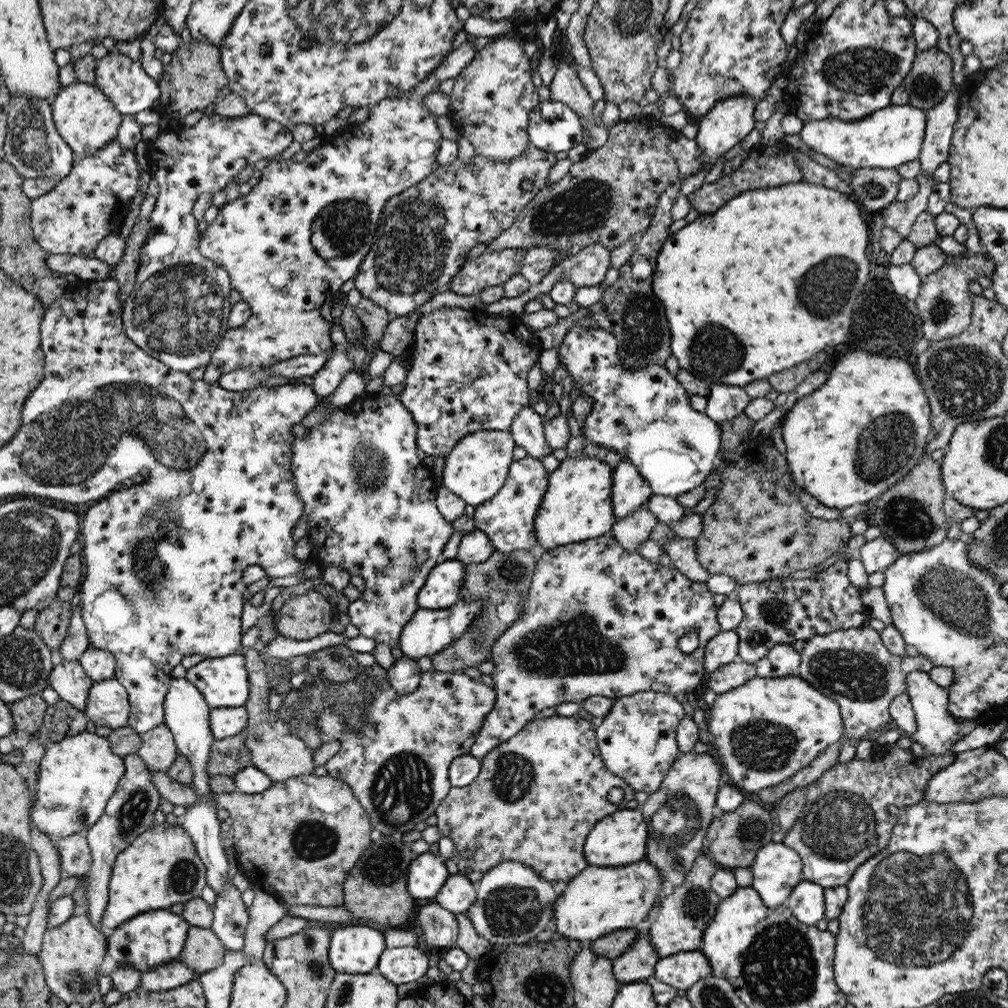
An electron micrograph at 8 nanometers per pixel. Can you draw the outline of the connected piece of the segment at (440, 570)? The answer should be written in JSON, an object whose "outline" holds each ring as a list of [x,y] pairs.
{"outline":[[[457,558],[441,559],[433,566],[428,580],[417,594],[418,606],[440,610],[459,602],[461,588],[466,584],[465,565]]]}

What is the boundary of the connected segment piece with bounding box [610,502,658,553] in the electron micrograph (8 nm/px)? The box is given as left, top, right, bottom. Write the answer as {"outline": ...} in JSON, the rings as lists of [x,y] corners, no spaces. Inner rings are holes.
{"outline":[[[647,502],[638,507],[636,512],[633,512],[626,518],[617,520],[610,532],[614,538],[620,542],[626,550],[636,553],[642,542],[648,539],[657,518],[647,509]]]}

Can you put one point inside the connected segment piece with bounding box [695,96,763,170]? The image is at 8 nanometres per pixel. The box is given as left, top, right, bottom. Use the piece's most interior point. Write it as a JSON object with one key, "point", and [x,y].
{"point":[730,121]}

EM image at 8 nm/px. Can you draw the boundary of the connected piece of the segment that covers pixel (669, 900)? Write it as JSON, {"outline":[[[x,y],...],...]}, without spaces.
{"outline":[[[704,855],[699,857],[698,863],[687,874],[685,884],[678,886],[673,896],[669,895],[662,899],[658,916],[647,932],[654,948],[662,957],[696,951],[696,948],[703,944],[702,932],[706,930],[706,924],[710,924],[717,916],[717,906],[722,900],[711,886],[711,878],[718,869],[711,858],[706,858]]]}

